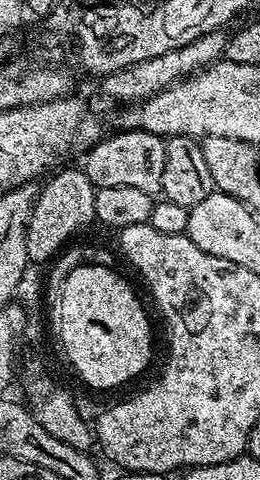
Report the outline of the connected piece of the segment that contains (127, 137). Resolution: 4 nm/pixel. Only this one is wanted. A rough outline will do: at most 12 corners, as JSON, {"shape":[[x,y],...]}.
{"shape":[[114,131],[80,162],[95,189],[161,194],[165,140]]}

